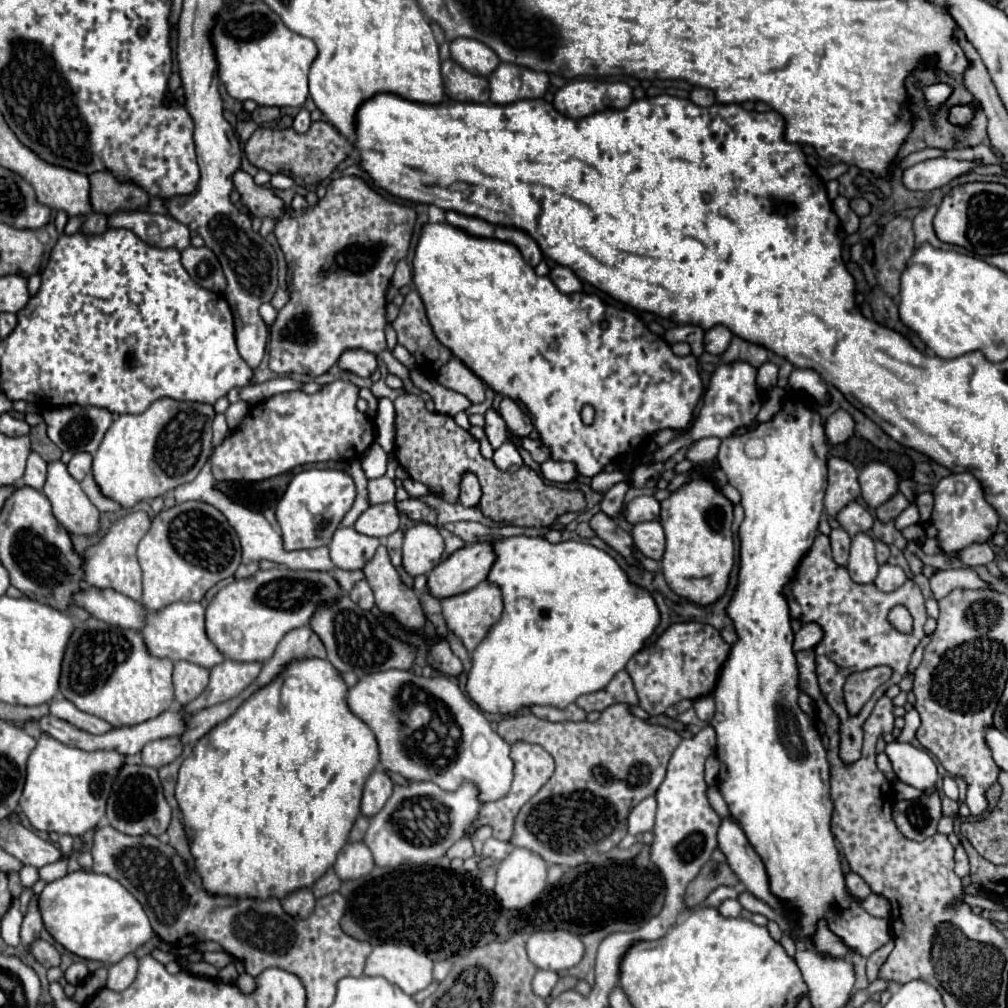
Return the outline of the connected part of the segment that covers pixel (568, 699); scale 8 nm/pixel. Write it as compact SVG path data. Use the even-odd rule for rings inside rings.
M510 536L510 538L494 538L490 542L494 546L496 560L494 560L494 566L490 568L490 574L488 574L486 580L500 588L502 600L504 600L504 614L490 628L488 636L478 644L478 648L470 654L472 656L472 668L470 668L468 680L466 680L466 692L482 712L508 716L508 714L516 714L522 708L530 708L530 706L554 706L554 708L562 710L568 704L572 704L578 696L602 690L612 680L612 676L616 672L624 670L626 662L644 646L644 640L654 632L654 628L660 622L660 612L658 612L656 602L652 600L652 596L646 590L630 584L628 576L618 566L618 562L610 554L606 554L604 550L598 550L590 544L576 542L576 540L550 544L546 538L540 538L540 536L536 536L536 538L534 536Z

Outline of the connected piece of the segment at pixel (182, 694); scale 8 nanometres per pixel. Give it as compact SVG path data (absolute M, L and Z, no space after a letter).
M176 662L174 664L174 688L176 688L176 702L180 706L186 706L202 690L206 690L208 682L208 670L190 662Z

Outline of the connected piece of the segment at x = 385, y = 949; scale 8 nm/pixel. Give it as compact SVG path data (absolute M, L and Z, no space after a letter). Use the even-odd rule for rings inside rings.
M380 944L372 950L364 966L366 976L382 976L388 982L394 982L404 994L416 994L432 984L432 960L422 952L414 950L412 946L400 944Z

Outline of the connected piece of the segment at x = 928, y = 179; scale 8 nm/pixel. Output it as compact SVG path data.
M936 158L926 160L916 166L904 170L904 184L910 190L934 190L948 184L952 178L960 176L974 168L974 162L966 160L950 160L950 158Z

